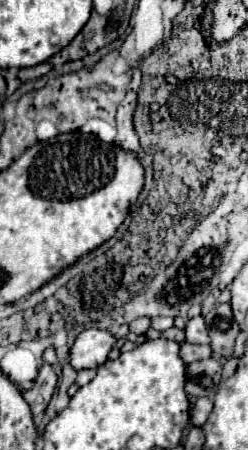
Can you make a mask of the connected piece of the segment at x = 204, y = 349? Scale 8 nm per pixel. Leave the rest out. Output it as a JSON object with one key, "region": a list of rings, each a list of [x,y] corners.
{"region":[[[189,342],[181,344],[181,358],[183,358],[185,364],[197,362],[197,360],[207,360],[211,356],[213,356],[211,346],[195,346],[195,344],[189,344]]]}

